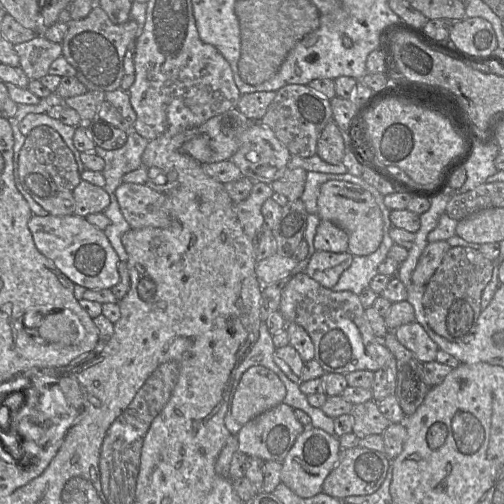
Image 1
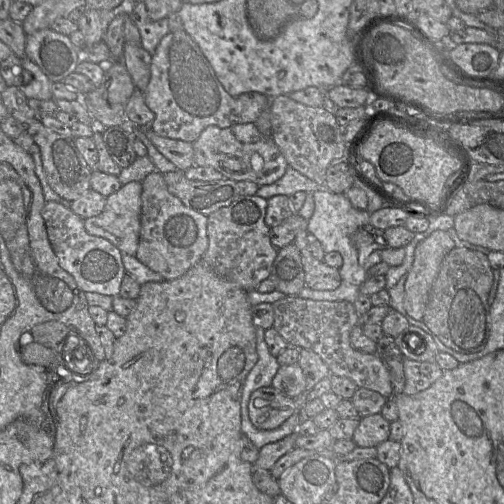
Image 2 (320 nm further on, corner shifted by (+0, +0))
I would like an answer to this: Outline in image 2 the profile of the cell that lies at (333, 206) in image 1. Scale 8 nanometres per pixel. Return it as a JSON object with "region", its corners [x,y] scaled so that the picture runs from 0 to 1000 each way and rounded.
{"region":[[[472,244],[450,254],[413,250],[381,288],[385,325],[425,333],[442,347],[442,355],[534,367],[556,355],[571,329],[540,274],[520,268],[506,244]]]}

